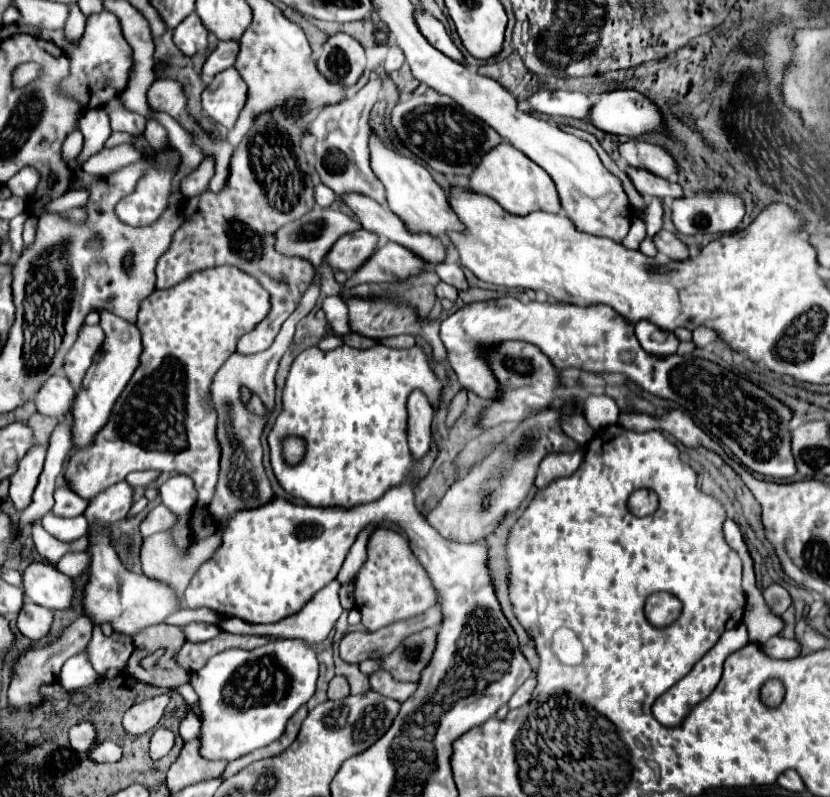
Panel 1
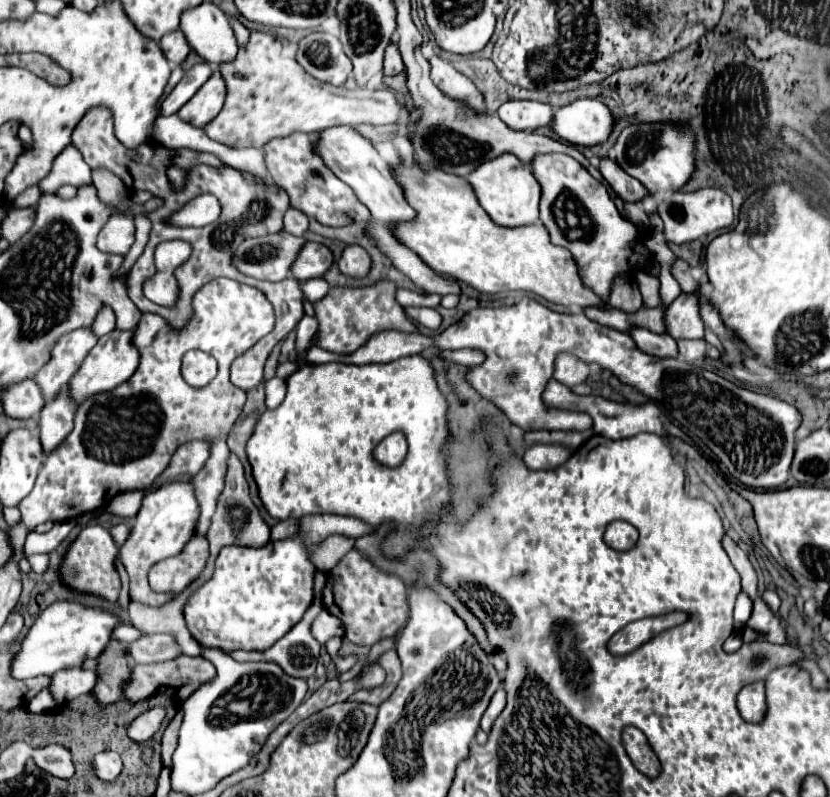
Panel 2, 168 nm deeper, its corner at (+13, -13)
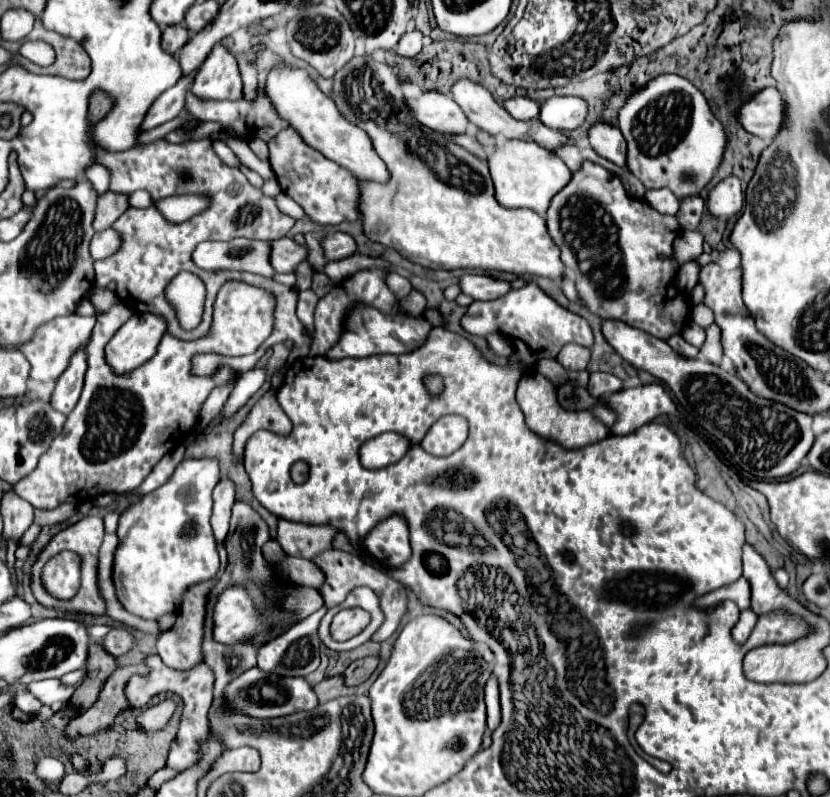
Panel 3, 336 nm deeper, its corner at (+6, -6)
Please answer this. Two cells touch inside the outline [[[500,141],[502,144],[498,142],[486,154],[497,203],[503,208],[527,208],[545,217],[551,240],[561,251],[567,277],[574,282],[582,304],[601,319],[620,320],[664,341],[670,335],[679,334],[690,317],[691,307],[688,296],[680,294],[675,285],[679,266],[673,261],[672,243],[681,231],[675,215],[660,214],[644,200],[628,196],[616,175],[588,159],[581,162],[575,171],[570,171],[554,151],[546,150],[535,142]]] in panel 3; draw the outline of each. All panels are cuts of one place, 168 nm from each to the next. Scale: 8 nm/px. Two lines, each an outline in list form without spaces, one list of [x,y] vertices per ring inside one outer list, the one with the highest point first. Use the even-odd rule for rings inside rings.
[[[502,139],[494,149],[486,154],[486,161],[492,183],[494,197],[503,208],[527,208],[542,217],[547,217],[549,204],[570,181],[572,171],[556,156],[535,142],[517,139]]]
[[[585,159],[575,171],[572,171],[568,184],[552,198],[545,219],[551,240],[554,240],[556,246],[559,247],[559,251],[561,251],[561,260],[566,267],[567,277],[571,278],[572,282],[574,282],[582,304],[594,313],[594,315],[598,315],[601,319],[620,320],[625,324],[629,324],[632,328],[643,330],[643,332],[647,332],[647,334],[651,334],[664,341],[670,335],[681,332],[682,327],[685,327],[685,323],[687,323],[690,317],[691,307],[688,303],[688,296],[680,294],[679,288],[675,285],[675,277],[679,266],[673,261],[672,243],[681,231],[675,215],[660,214],[660,212],[654,210],[644,200],[635,200],[635,198],[628,196],[626,190],[623,188],[622,181],[616,175],[611,175],[606,168]]]

